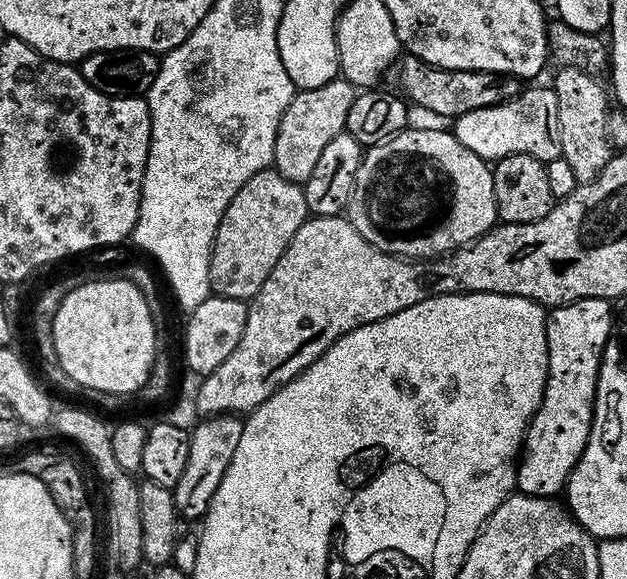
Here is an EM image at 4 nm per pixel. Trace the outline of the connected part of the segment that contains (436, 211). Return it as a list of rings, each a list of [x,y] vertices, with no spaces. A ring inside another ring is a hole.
[[[405,128],[399,134],[379,142],[377,146],[367,147],[363,151],[358,176],[354,180],[352,195],[348,201],[346,217],[349,222],[358,228],[362,237],[374,248],[378,248],[387,254],[397,254],[399,258],[405,260],[427,260],[429,258],[440,258],[452,250],[459,250],[462,246],[468,246],[476,238],[480,238],[487,230],[497,225],[498,215],[496,213],[496,201],[494,200],[494,180],[492,179],[492,166],[485,159],[478,157],[466,144],[457,140],[455,133],[444,130],[412,130]]]

